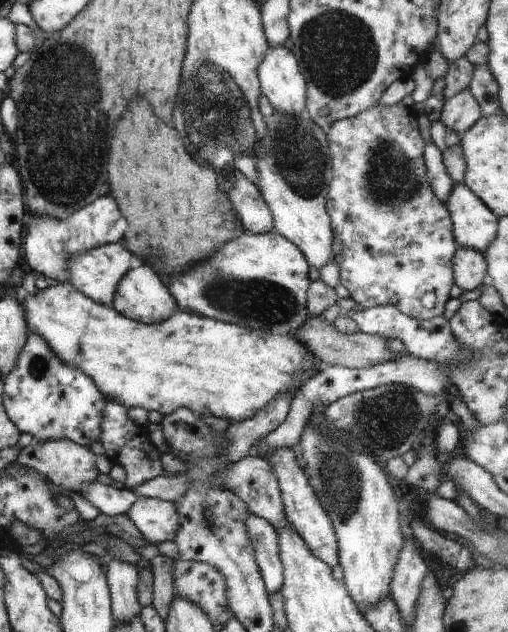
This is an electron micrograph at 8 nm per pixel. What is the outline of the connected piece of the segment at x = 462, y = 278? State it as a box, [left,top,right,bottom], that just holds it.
[452,244,488,291]

